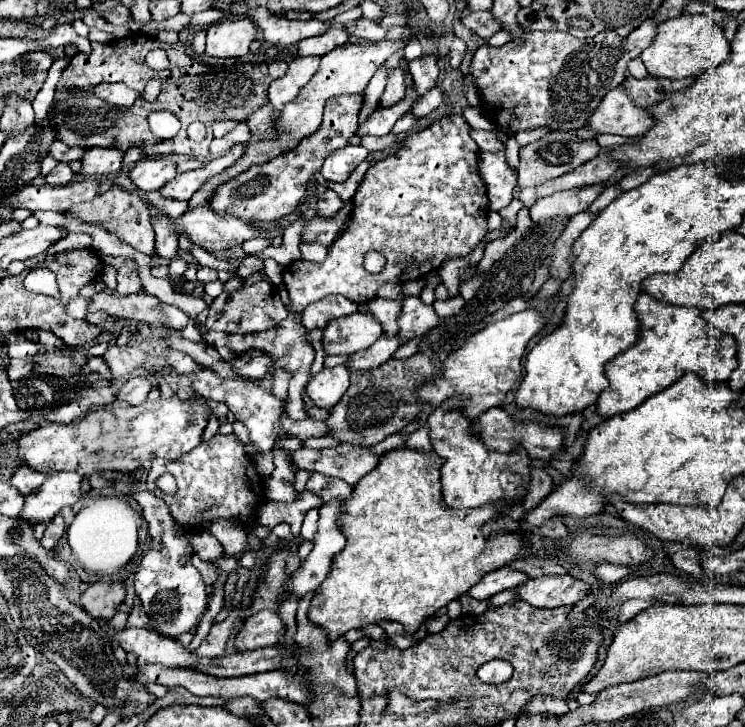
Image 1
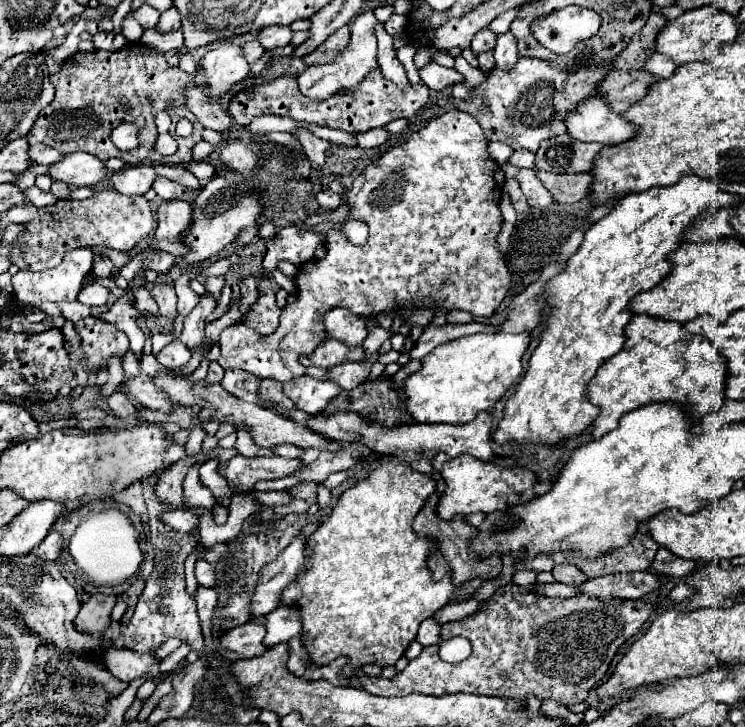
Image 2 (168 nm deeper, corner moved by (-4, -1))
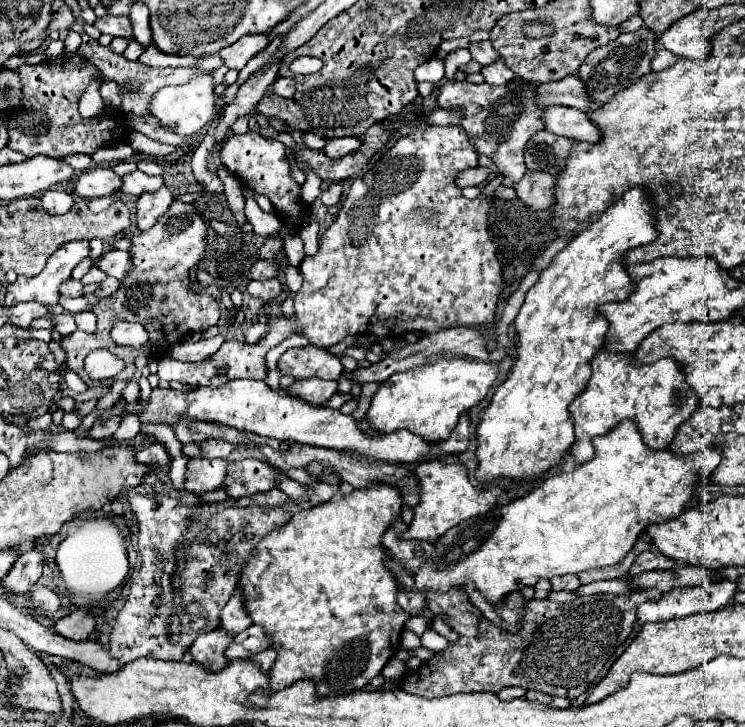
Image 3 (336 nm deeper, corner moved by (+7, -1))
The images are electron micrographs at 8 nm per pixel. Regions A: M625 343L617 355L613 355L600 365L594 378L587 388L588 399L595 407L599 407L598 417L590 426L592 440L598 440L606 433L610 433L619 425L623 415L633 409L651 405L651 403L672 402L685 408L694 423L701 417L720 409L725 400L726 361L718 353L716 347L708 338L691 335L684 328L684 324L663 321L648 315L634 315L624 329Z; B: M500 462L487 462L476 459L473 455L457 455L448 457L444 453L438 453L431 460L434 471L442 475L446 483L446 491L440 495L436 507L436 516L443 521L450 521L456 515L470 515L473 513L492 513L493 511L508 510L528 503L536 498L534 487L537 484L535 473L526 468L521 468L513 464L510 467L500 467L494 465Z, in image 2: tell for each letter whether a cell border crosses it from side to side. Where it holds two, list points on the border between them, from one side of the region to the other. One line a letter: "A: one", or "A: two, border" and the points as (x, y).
A: one
B: one

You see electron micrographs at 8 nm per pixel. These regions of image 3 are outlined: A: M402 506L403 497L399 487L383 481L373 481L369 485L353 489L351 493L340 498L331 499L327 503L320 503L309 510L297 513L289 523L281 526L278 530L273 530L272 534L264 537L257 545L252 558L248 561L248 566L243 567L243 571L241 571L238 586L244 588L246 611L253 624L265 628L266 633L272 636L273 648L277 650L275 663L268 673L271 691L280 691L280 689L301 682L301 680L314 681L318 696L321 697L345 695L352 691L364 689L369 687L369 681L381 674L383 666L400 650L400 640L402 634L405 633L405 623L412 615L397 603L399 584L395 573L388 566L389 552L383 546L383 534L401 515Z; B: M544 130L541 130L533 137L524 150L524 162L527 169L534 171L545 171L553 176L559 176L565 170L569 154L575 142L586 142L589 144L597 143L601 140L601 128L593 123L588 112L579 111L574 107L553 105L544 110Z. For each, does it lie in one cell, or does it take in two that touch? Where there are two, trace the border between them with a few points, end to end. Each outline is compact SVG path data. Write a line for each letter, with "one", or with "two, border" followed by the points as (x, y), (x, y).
A: one
B: two, border (544, 130), (560, 136), (573, 138), (576, 141)

